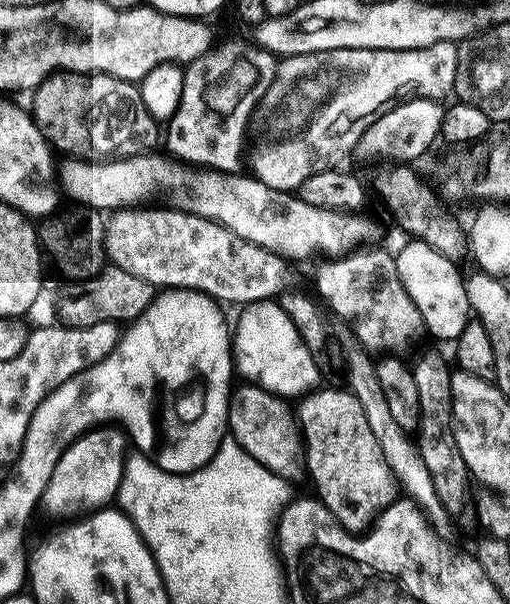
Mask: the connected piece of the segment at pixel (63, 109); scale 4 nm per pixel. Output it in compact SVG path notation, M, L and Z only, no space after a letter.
M53 73L52 76L32 90L33 109L31 108L31 116L34 123L39 127L39 131L50 143L50 146L58 154L66 153L64 156L69 159L80 159L83 161L106 162L114 159L139 157L148 154L156 145L159 145L159 122L149 114L147 109L143 107L141 99L141 90L134 82L124 81L123 79L115 79L111 75L103 75L102 73Z

